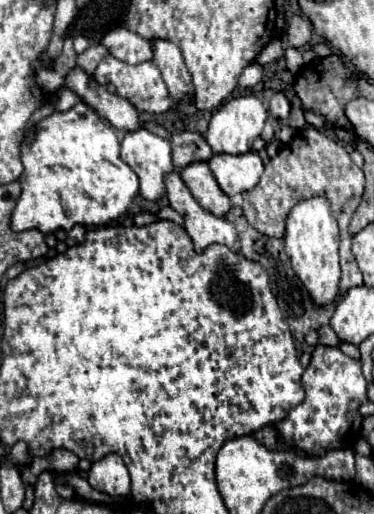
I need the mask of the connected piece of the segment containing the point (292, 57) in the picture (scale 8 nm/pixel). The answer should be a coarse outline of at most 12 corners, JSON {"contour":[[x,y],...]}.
{"contour":[[284,51],[286,69],[296,73],[302,67],[302,51]]}

